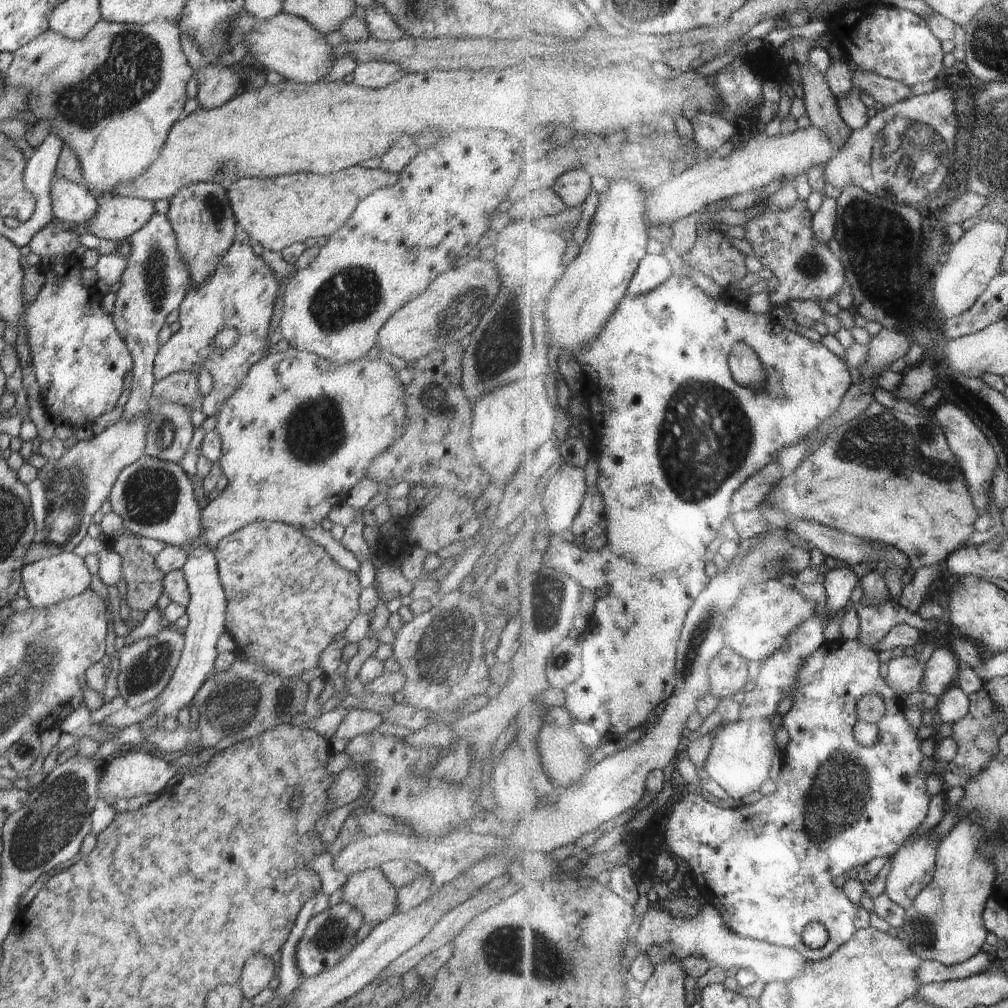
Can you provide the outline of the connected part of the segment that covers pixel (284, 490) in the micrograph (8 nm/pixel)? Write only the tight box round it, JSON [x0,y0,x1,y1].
[201,346,408,551]

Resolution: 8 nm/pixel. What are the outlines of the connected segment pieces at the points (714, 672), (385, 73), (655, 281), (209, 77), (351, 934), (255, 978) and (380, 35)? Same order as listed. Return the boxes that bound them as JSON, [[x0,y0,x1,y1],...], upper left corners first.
[[708,647,750,700],[352,61,404,89],[628,253,673,297],[194,62,242,109],[295,902,364,980],[238,953,277,1000],[363,3,406,41]]

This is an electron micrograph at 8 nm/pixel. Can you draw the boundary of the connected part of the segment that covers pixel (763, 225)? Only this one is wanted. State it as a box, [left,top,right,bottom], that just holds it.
[745,199,848,314]

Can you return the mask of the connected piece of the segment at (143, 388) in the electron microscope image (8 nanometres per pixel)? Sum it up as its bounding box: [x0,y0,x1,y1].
[111,213,191,419]

